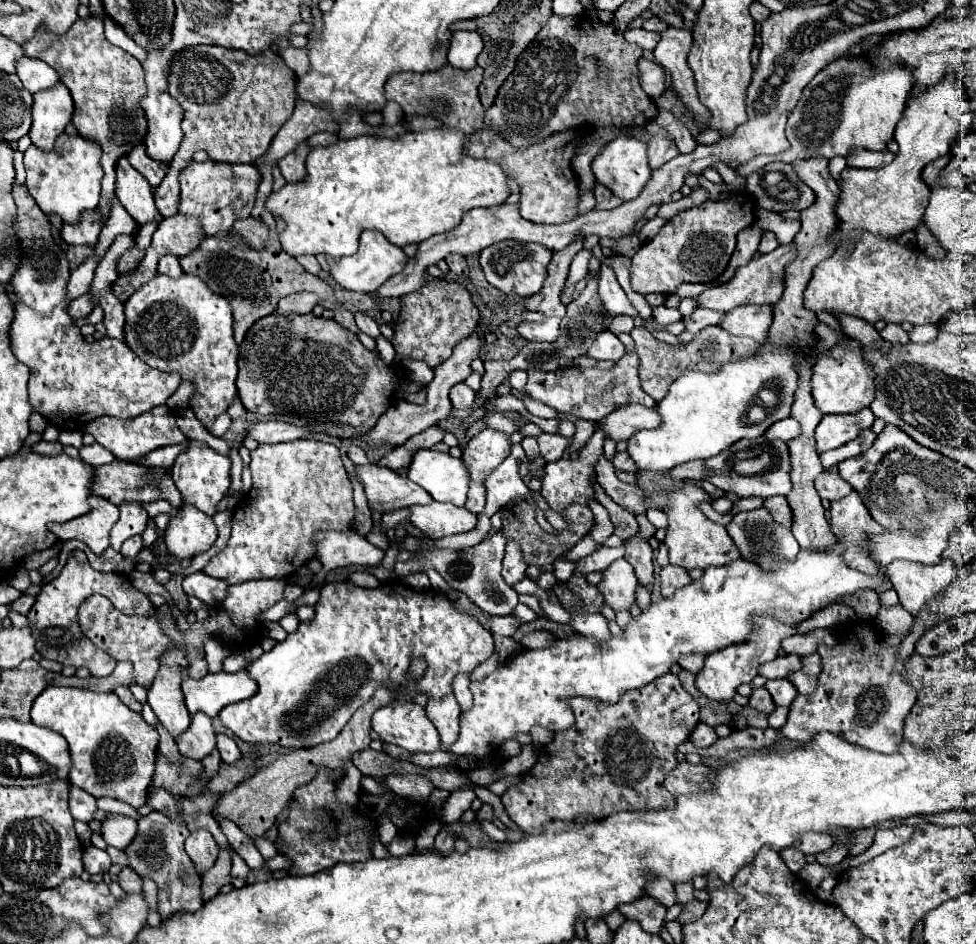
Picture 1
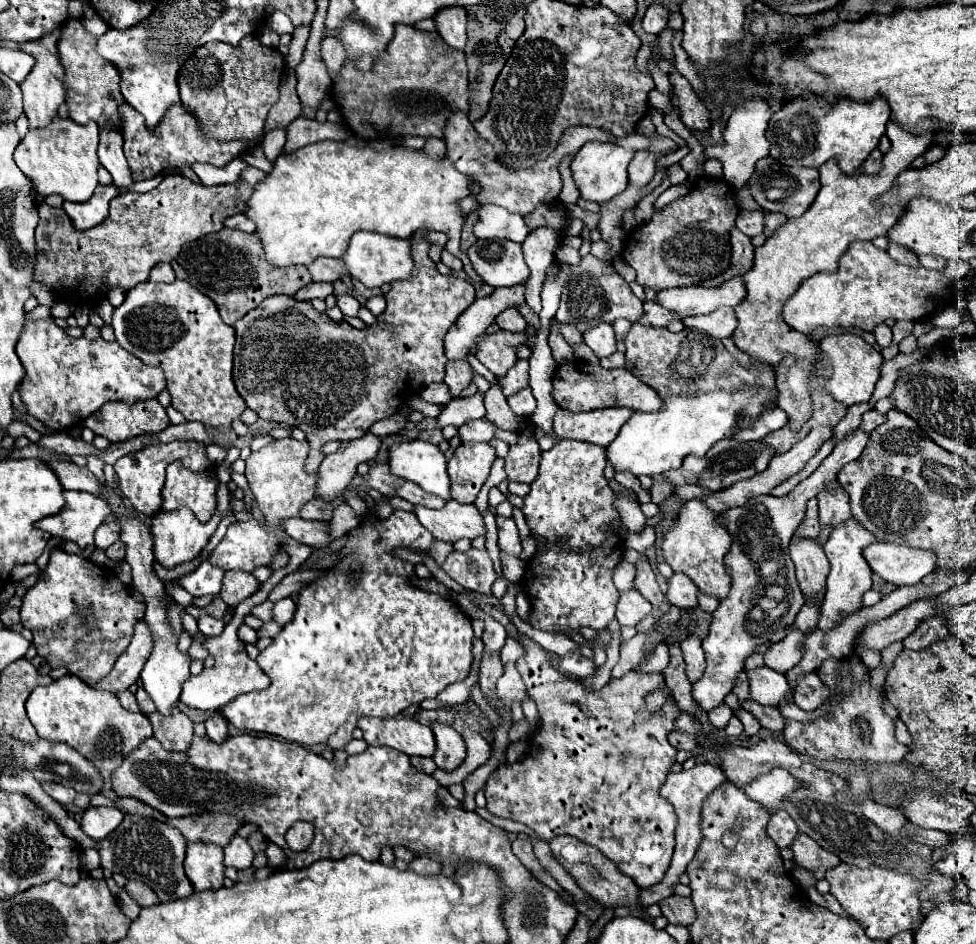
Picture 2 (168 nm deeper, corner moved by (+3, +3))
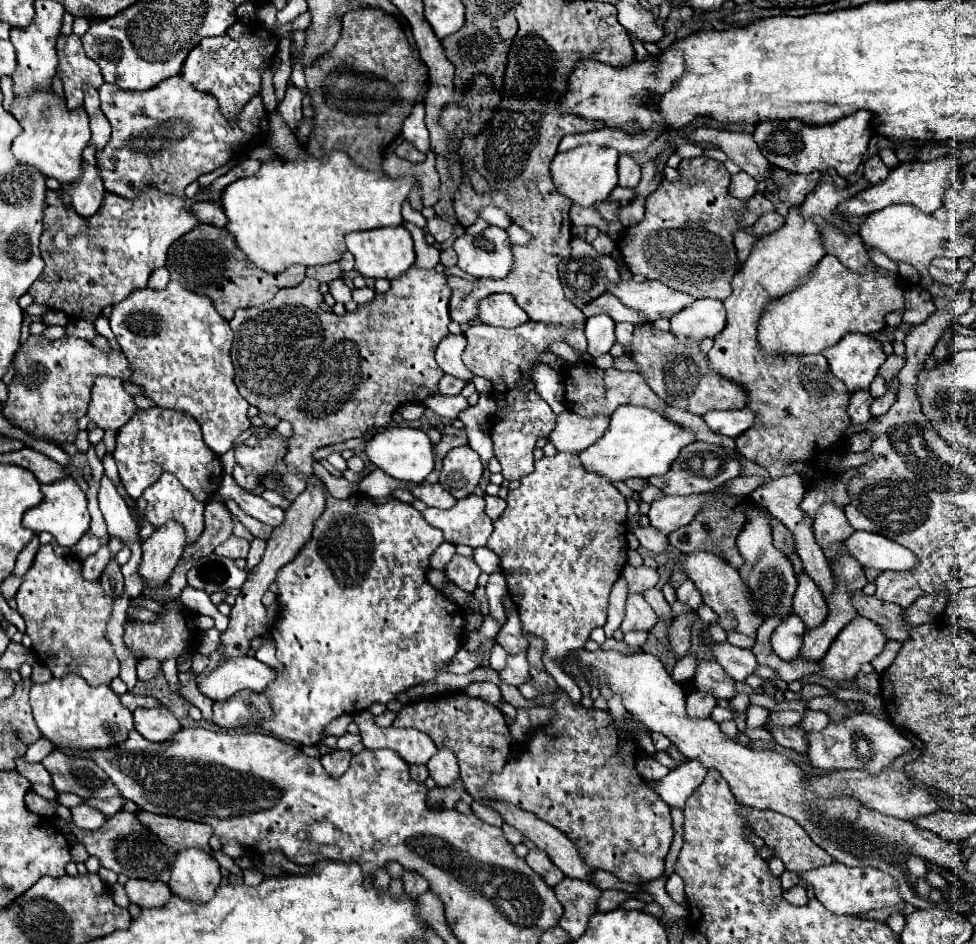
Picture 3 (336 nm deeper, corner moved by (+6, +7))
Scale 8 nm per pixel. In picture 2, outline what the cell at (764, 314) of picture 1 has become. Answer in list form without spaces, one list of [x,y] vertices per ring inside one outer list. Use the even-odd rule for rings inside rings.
[[[719,307],[717,311],[707,313],[707,315],[687,317],[685,325],[699,327],[699,329],[707,331],[709,335],[717,335],[719,339],[725,339],[725,337],[733,335],[733,331],[737,329],[737,319],[735,319],[733,307]]]

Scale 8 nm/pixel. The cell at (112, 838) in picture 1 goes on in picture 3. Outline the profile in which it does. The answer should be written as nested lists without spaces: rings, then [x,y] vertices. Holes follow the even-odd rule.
[[[76,805],[70,809],[72,811],[72,821],[76,827],[82,829],[100,829],[106,823],[106,817],[100,815],[100,811],[88,807],[88,805]]]

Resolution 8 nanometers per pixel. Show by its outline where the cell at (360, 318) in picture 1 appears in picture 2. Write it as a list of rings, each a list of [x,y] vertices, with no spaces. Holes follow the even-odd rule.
[[[337,295],[337,307],[343,311],[343,315],[349,315],[349,317],[357,317],[361,309],[359,301],[351,295]]]

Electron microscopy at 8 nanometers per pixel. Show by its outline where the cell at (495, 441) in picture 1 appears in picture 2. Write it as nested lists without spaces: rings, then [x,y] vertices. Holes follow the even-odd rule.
[[[461,443],[447,467],[453,487],[451,497],[459,503],[473,503],[489,477],[495,457],[495,447],[489,443]]]

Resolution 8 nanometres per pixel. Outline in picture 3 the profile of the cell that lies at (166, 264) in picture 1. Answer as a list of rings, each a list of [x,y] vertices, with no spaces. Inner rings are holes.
[[[162,267],[162,269],[156,269],[156,271],[150,275],[148,287],[150,287],[150,289],[164,289],[164,287],[168,285],[168,281],[170,281],[168,271],[166,271],[166,267]]]

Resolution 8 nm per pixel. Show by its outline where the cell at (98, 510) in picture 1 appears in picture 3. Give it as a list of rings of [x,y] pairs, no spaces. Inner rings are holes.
[[[64,477],[60,481],[54,481],[54,483],[48,483],[48,485],[42,485],[40,487],[44,499],[28,509],[24,513],[24,519],[22,519],[22,525],[34,533],[42,533],[42,531],[48,531],[56,537],[58,545],[64,545],[64,547],[72,547],[90,527],[90,513],[86,509],[86,497],[84,493],[80,491],[76,479],[72,477]]]

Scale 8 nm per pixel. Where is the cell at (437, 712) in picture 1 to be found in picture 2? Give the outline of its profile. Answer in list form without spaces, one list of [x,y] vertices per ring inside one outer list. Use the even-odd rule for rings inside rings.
[[[435,723],[431,725],[431,729],[435,735],[435,745],[437,745],[433,755],[435,765],[443,771],[457,769],[461,761],[465,759],[465,743],[461,735],[451,725],[443,725],[443,723]]]

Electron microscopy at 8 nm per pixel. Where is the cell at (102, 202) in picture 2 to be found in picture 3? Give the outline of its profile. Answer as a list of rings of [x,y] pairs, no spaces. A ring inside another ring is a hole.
[[[86,161],[82,163],[82,177],[76,183],[64,183],[62,189],[72,197],[72,207],[78,215],[90,217],[94,211],[98,211],[102,203],[102,195],[106,193],[100,179],[98,171],[94,165],[88,165]]]

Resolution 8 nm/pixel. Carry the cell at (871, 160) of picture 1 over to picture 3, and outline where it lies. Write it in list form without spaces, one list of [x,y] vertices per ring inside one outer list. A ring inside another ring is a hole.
[[[878,155],[870,157],[866,163],[864,163],[864,177],[872,183],[872,185],[878,185],[882,183],[886,177],[888,177],[888,167],[882,163],[882,159]]]

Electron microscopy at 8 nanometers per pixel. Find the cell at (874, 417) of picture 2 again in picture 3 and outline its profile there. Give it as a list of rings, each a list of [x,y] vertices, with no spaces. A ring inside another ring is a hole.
[[[886,391],[882,397],[874,399],[874,403],[872,403],[872,407],[870,407],[872,415],[874,415],[874,417],[880,417],[880,415],[888,413],[888,409],[894,405],[894,401],[896,401],[896,395],[894,395],[892,391]]]

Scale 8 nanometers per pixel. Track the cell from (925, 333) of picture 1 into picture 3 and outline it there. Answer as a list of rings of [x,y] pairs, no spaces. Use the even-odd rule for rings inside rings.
[[[890,355],[890,357],[884,361],[884,365],[878,369],[878,375],[882,375],[884,381],[886,381],[886,385],[888,385],[888,383],[892,381],[892,377],[896,377],[902,367],[904,367],[904,359],[898,357],[898,355]]]

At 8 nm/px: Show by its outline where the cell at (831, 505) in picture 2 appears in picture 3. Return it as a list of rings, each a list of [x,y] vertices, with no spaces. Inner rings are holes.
[[[824,503],[818,509],[812,529],[814,529],[816,543],[822,549],[844,543],[854,533],[848,519],[846,519],[846,515],[844,515],[844,509],[836,507],[834,503]]]

